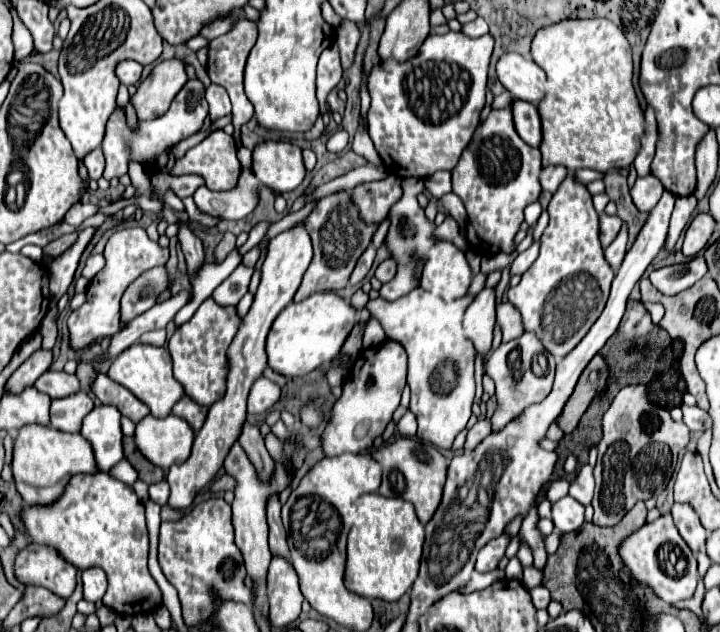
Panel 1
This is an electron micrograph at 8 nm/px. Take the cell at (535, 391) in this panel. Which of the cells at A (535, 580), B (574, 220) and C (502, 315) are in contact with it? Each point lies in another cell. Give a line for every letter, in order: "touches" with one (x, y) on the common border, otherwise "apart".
A: apart
B: touches (541, 343)
C: touches (514, 338)

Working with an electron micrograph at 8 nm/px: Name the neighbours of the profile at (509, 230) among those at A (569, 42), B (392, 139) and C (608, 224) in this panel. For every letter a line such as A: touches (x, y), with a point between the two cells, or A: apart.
A: touches (540, 157)
B: touches (465, 146)
C: apart

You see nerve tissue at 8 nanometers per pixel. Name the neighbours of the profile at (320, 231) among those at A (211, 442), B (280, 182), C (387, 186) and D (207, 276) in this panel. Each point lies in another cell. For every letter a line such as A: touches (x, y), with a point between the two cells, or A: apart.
A: touches (310, 261)
B: apart
C: touches (359, 211)
D: apart

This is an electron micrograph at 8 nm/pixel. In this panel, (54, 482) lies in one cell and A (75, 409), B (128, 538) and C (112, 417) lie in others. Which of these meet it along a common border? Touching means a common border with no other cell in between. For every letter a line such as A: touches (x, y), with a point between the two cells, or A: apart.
A: touches (61, 430)
B: touches (62, 490)
C: touches (90, 450)

